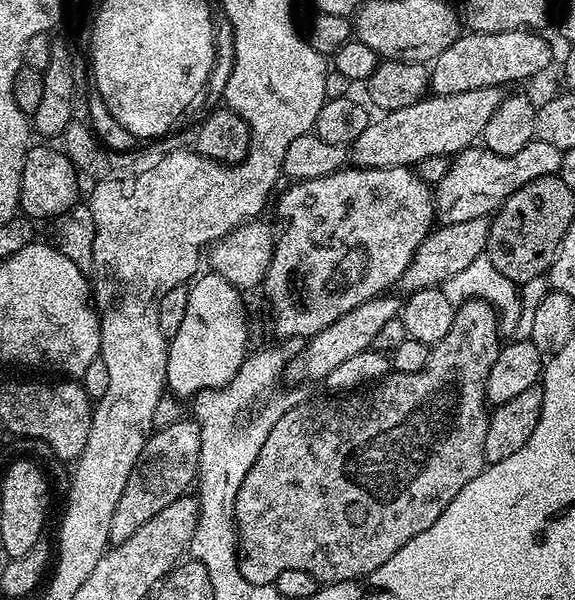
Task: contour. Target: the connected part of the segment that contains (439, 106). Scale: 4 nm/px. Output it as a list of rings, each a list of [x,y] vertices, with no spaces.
[[[498,87],[466,90],[461,94],[430,95],[411,104],[410,107],[399,108],[380,115],[380,119],[371,120],[365,131],[350,146],[350,161],[353,166],[363,169],[388,166],[415,166],[424,159],[440,155],[455,155],[461,150],[475,144],[483,134],[486,123],[493,117],[494,111],[504,98]]]

